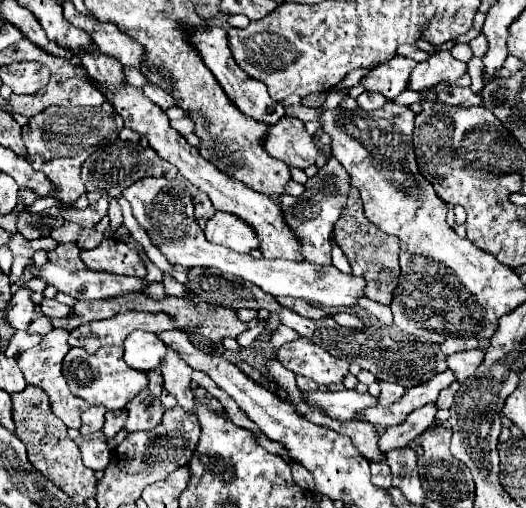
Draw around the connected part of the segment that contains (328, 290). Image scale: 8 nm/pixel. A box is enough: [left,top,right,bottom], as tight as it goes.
[122,175,364,307]

